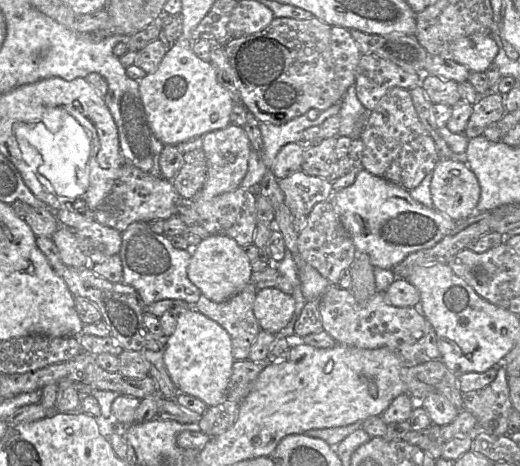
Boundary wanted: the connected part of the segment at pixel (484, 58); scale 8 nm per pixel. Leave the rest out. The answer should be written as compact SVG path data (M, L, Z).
M473 34L459 38L450 45L449 57L465 65L471 72L485 72L494 62L499 47L491 34Z

